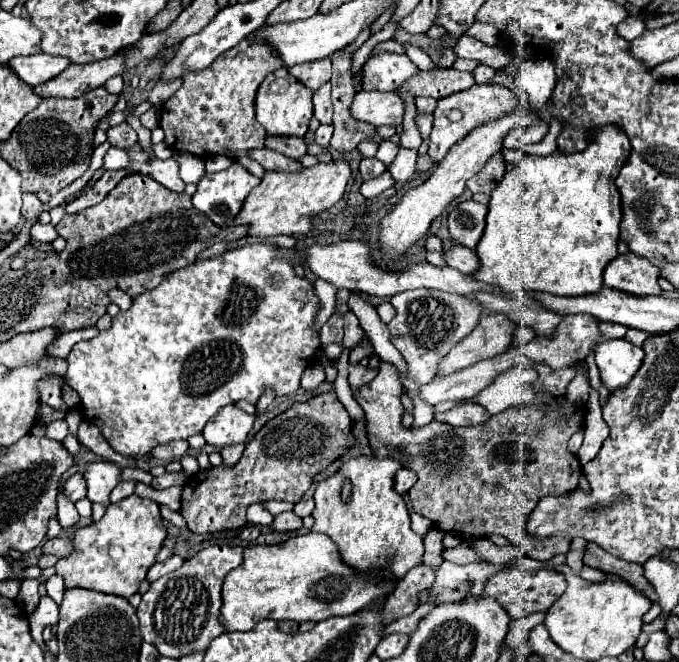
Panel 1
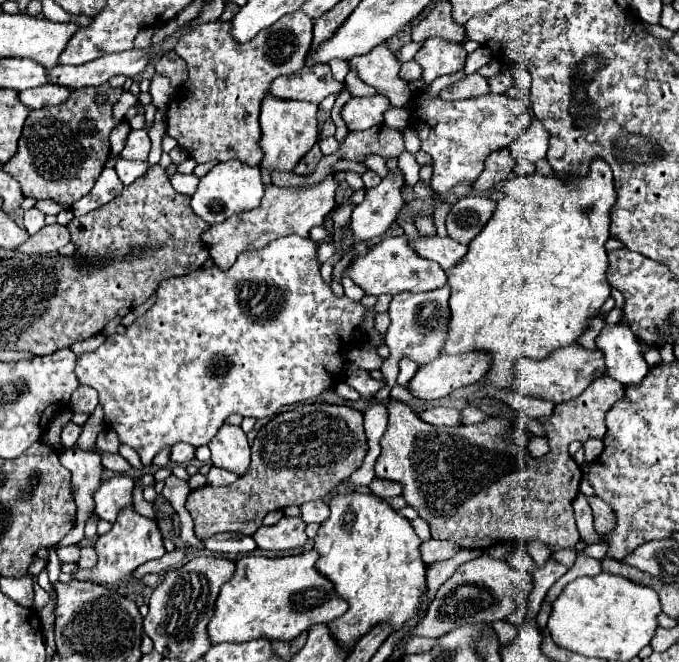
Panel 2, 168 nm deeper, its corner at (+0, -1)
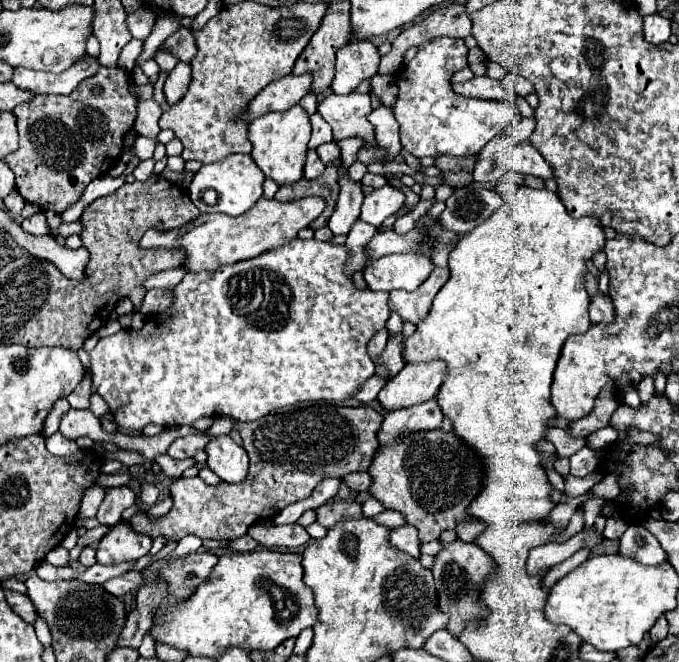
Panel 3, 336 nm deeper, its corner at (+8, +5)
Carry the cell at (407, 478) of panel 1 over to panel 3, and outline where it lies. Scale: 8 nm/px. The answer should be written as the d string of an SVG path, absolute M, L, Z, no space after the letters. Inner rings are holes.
M358 471L358 473L348 473L344 477L344 483L354 489L354 491L368 491L370 483L372 483L372 475L368 471Z

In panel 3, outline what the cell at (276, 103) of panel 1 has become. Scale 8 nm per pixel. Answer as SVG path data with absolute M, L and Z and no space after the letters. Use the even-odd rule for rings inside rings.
M294 105L288 111L266 113L262 117L252 119L248 125L248 137L252 143L250 155L266 177L272 177L278 185L294 183L302 177L304 157L310 141L310 121L308 121L308 113L300 105Z

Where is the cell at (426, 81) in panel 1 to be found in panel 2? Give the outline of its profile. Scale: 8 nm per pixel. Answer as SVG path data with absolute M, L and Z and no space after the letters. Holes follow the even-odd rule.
M474 73L474 75L466 75L462 81L454 83L452 87L446 87L442 93L440 93L440 99L470 99L470 97L480 97L480 95L486 95L490 93L488 91L488 81Z

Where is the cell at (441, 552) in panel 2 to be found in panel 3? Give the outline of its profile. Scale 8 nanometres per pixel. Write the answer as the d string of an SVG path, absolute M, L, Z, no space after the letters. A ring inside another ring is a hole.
M412 525L392 529L390 543L412 557L420 557L420 539L418 539L416 527L412 527Z

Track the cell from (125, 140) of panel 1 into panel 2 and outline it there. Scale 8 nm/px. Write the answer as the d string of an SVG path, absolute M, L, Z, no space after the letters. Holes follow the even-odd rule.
M146 129L132 131L128 135L128 141L126 141L124 151L118 157L128 159L128 161L148 161L150 147L152 147L152 143L150 143L150 137L148 137L148 131Z

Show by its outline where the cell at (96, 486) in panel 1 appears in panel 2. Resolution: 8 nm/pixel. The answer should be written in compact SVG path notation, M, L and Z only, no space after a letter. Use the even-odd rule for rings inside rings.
M116 475L110 481L102 481L102 485L94 493L94 503L96 503L94 513L100 519L114 523L118 513L134 503L132 489L134 481L128 475Z

